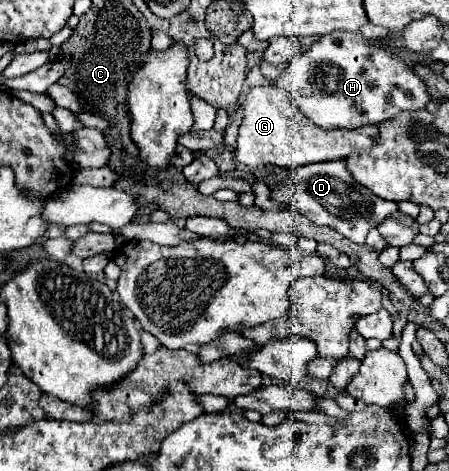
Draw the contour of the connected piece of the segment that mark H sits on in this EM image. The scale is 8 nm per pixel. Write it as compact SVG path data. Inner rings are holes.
M332 32L320 38L308 52L288 62L276 86L284 88L300 112L324 130L380 124L404 110L424 110L432 100L426 82L414 74L412 66L360 32Z

